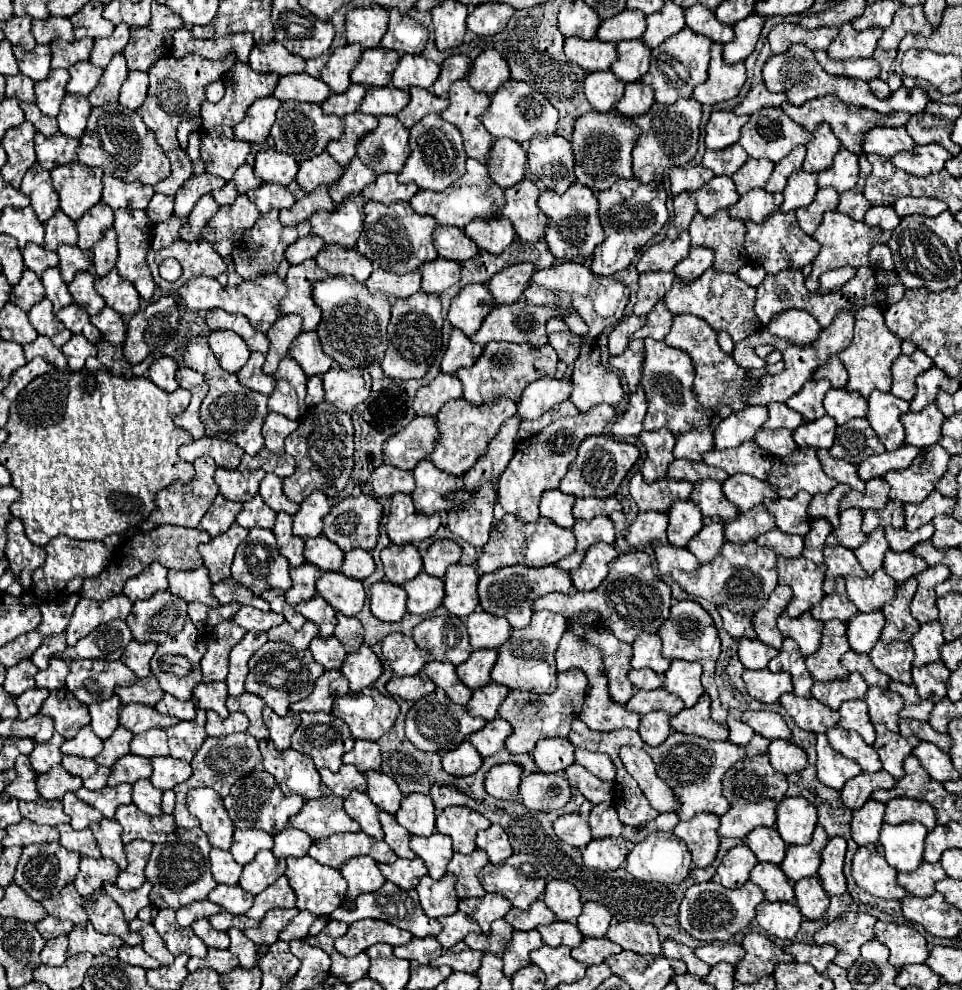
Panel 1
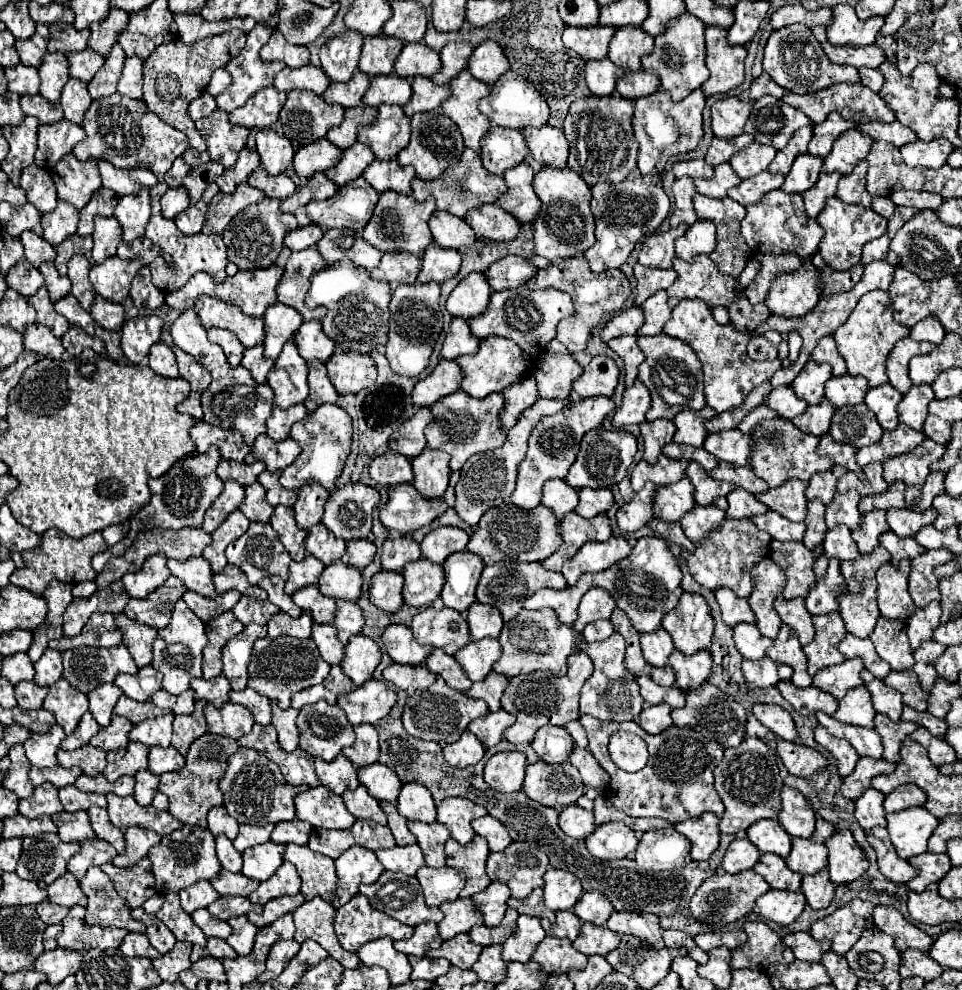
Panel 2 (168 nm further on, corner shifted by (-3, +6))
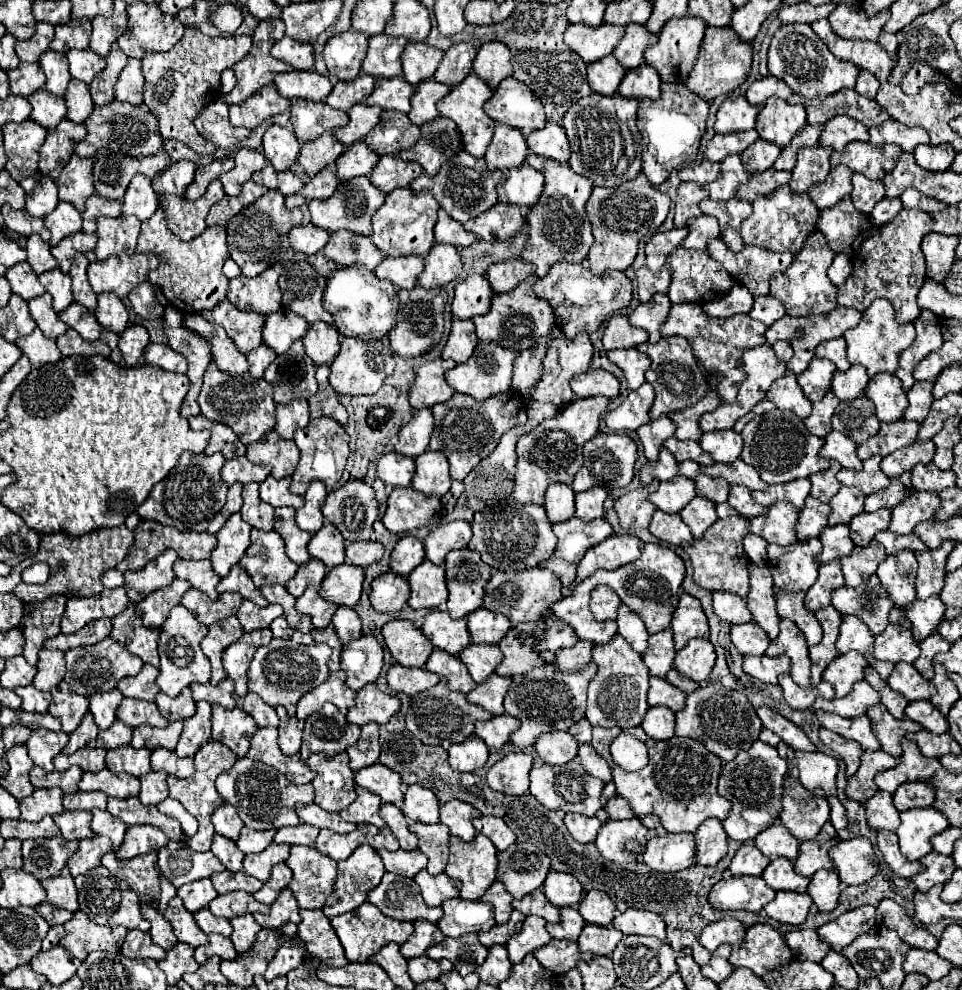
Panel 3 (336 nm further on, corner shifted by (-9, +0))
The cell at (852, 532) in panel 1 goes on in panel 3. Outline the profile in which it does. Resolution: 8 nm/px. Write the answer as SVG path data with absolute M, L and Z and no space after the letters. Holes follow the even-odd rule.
M841 487L839 493L829 501L829 505L831 505L829 525L849 523L853 515L863 511L863 499L865 499L865 495L857 487Z

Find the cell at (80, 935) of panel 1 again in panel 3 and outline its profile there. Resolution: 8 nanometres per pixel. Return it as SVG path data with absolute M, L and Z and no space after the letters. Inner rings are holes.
M75 911L69 923L63 927L65 937L61 939L61 945L81 961L91 951L121 951L121 943L127 935L125 927L101 927L97 923L91 923L81 911Z

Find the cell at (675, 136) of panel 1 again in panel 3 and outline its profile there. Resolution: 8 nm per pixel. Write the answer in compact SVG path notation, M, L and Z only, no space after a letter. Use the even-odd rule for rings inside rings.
M663 83L661 85L661 97L657 101L653 99L641 99L639 101L639 111L637 111L637 127L643 137L643 173L647 175L651 185L663 183L669 173L681 165L689 165L697 157L699 141L705 133L705 121L709 115L709 105L703 99L697 99L685 85L675 85L675 83Z

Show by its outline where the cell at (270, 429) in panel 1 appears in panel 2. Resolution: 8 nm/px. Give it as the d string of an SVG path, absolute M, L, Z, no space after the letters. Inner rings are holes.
M293 405L291 409L283 411L283 409L277 409L273 407L273 413L271 417L267 419L267 435L275 441L283 441L289 437L289 431L293 427L293 423L297 421L303 421L307 415L307 409L305 405Z

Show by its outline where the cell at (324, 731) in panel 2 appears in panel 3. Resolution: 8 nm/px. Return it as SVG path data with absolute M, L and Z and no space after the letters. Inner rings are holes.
M325 703L317 713L311 713L305 721L301 739L301 759L305 761L313 753L335 755L357 743L359 727L347 723L345 713L335 705Z

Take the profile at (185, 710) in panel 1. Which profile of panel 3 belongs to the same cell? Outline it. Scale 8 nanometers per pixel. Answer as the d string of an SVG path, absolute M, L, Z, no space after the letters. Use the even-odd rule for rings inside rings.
M185 687L177 697L169 697L165 693L159 693L155 697L155 703L161 711L161 715L167 721L177 721L177 719L187 719L195 711L195 701L191 697L191 689Z

